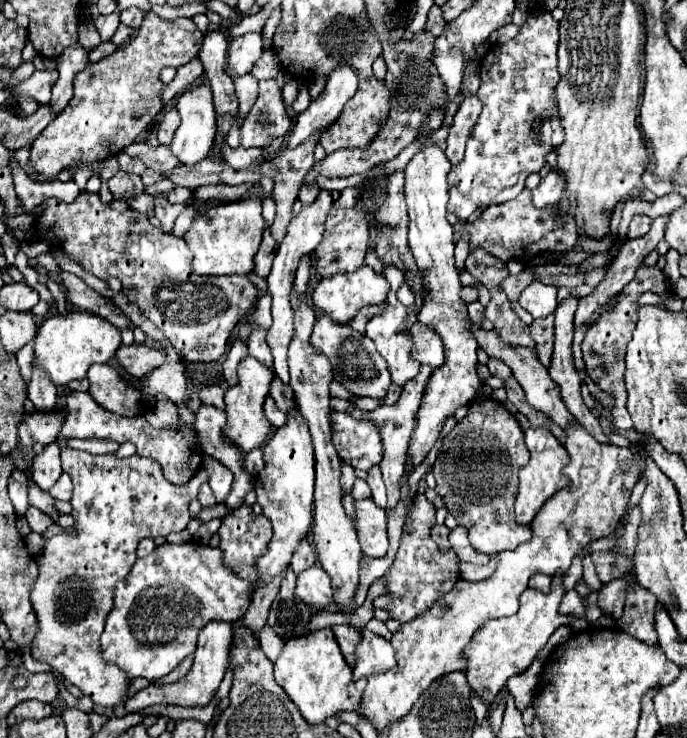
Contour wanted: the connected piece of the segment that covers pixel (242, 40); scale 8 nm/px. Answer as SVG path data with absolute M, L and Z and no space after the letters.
M242 34L234 38L228 46L228 74L230 76L244 76L252 70L256 60L262 54L262 38L260 34Z

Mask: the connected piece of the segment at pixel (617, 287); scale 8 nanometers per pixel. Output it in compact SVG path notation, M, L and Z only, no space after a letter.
M658 216L654 222L652 222L652 228L646 236L642 238L636 238L636 240L626 240L624 246L620 248L616 260L610 264L604 280L596 286L596 290L582 298L578 302L578 308L576 308L576 326L582 324L582 322L588 322L588 318L600 308L604 306L616 292L622 292L622 288L634 280L634 272L636 268L642 264L642 260L656 248L656 244L664 238L664 230L666 230L666 224L668 224L670 216Z

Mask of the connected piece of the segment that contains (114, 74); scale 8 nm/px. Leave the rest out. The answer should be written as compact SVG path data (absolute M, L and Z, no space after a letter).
M148 12L142 28L136 30L128 44L100 62L88 62L74 78L74 96L70 104L30 146L32 170L52 180L74 164L102 162L108 156L120 154L162 110L160 90L164 84L160 80L160 70L164 66L184 66L194 60L202 46L202 38L204 34L190 18L164 22L154 12Z

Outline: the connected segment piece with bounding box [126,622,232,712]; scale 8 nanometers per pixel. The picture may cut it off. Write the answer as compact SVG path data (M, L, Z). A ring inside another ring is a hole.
M224 622L206 624L204 632L200 632L200 636L198 636L198 648L194 654L192 670L178 682L162 684L162 686L146 686L144 690L136 692L126 702L126 710L136 712L136 710L142 710L142 708L152 706L152 704L172 704L172 706L188 706L188 708L206 706L214 698L214 694L216 694L216 690L224 678L224 672L228 666L230 642L232 642L232 626L230 624L224 624Z

